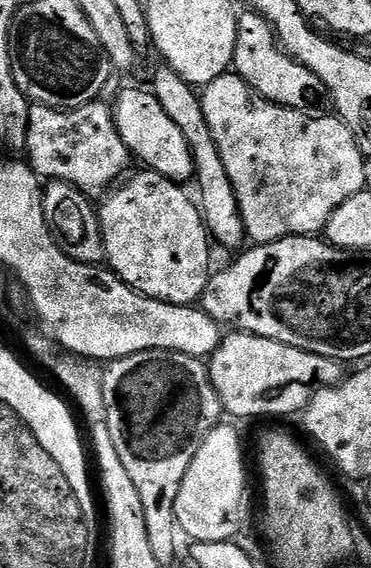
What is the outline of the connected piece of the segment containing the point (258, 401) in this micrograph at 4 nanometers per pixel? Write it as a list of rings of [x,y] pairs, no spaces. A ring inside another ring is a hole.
[[[232,332],[221,337],[220,346],[207,359],[208,375],[214,384],[214,392],[218,392],[220,405],[225,415],[233,414],[236,418],[276,418],[279,414],[296,414],[307,407],[312,395],[325,386],[337,386],[346,377],[345,363],[335,358],[318,356],[314,352],[305,352],[302,348],[294,348],[290,344],[282,344],[278,340],[266,340],[257,334]]]

